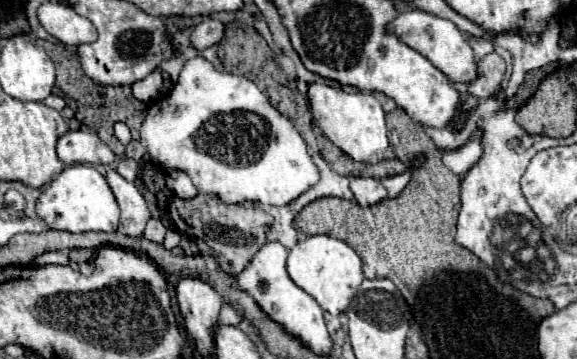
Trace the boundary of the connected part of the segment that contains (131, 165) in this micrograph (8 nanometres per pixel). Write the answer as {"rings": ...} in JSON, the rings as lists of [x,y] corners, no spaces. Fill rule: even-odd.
{"rings":[[[124,158],[124,160],[120,160],[118,174],[120,174],[122,178],[126,178],[126,180],[134,182],[134,178],[136,178],[136,172],[138,172],[138,164],[136,164],[134,160],[130,160],[130,158]]]}

